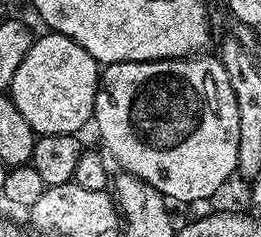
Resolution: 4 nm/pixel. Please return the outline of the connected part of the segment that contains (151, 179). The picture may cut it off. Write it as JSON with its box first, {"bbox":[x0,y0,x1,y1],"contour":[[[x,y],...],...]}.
{"bbox":[92,54,239,204],"contour":[[[198,54],[182,56],[180,60],[144,60],[143,62],[123,62],[122,64],[107,64],[100,69],[97,82],[97,93],[93,103],[92,123],[97,124],[97,132],[105,143],[104,151],[111,157],[112,163],[118,169],[130,172],[143,182],[147,182],[166,201],[178,200],[181,204],[193,204],[196,200],[205,200],[213,196],[229,180],[229,175],[237,172],[239,158],[239,106],[235,106],[235,90],[231,90],[231,82],[227,79],[227,70],[223,70],[220,59],[216,55]]]}

